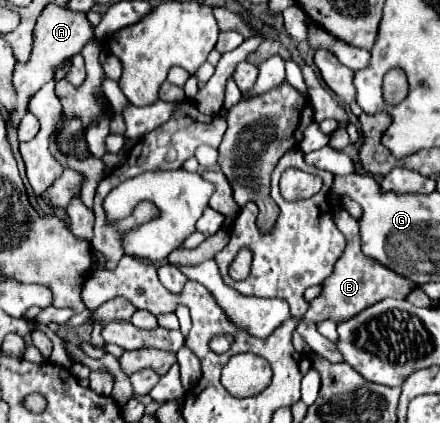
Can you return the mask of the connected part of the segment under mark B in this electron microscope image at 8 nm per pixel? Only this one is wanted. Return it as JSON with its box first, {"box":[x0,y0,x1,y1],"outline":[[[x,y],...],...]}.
{"box":[304,209,414,323],"outline":[[[338,209],[334,213],[334,221],[336,221],[338,229],[344,233],[346,241],[348,241],[346,243],[346,251],[336,261],[332,275],[322,283],[320,295],[310,301],[310,309],[306,311],[304,319],[312,321],[312,323],[318,323],[322,319],[334,319],[336,323],[340,323],[344,319],[354,317],[362,309],[378,303],[380,299],[386,299],[386,297],[406,299],[408,293],[414,289],[414,285],[408,279],[396,275],[394,271],[388,271],[380,263],[376,263],[372,259],[366,259],[362,255],[362,251],[360,251],[360,235],[358,235],[358,221],[352,219],[346,209]]]}

